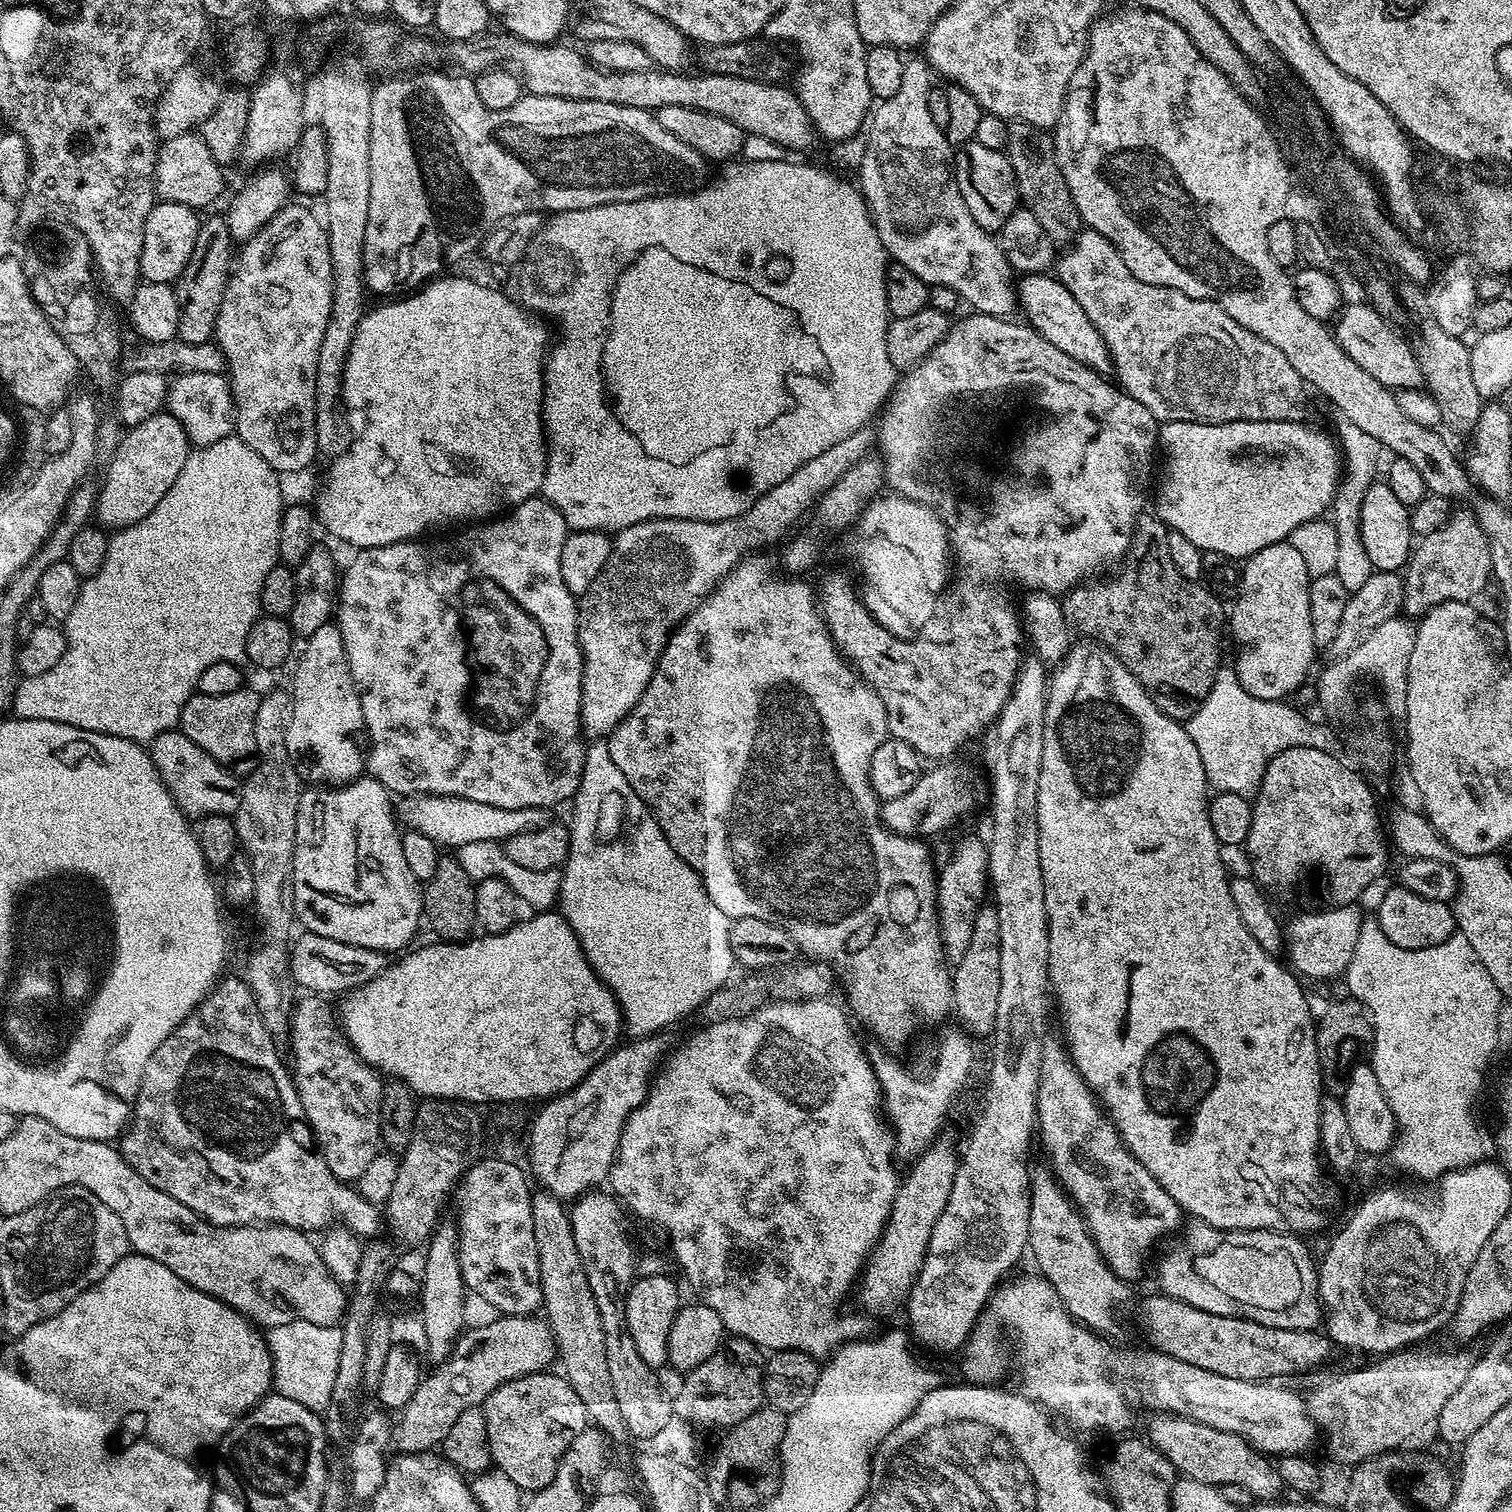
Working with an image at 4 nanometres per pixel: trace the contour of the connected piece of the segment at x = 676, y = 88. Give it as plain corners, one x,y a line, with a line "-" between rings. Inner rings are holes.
485,34
472,40
450,40
431,44
428,40
404,40
400,44
400,56
412,66
436,66
439,60
449,60
461,73
475,74
488,68
503,66
522,77
522,83
531,95
557,96
567,100
597,100
614,102
631,108
641,108
655,113
666,106
686,106
690,110
702,110
734,122
749,137
769,140
780,148
793,148
800,152
818,140
810,118
791,87
783,88
780,82
751,80
722,74
695,74
665,72
649,66
633,72
605,72
591,63
583,51
575,52
564,42
535,44
519,40
511,34
492,36

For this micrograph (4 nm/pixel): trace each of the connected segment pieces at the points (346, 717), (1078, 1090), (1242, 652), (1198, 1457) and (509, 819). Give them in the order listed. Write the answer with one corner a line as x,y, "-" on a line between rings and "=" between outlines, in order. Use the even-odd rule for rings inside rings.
329,622
326,626
314,630
303,641
304,653
296,664
296,673
292,676
290,687
291,708
289,710
288,725
286,726
286,746
293,757
308,760
308,772
313,776
313,781
324,786
339,786
349,784
351,780
359,780
366,768
366,756
360,752
360,744
356,735
361,735
364,719
362,706
356,693
354,682
350,678
350,666
346,662
346,650
342,646
340,627
=
1045,1039
1042,1050
1042,1066
1036,1091
1038,1144
1044,1147
1044,1152
1048,1155
1047,1167
1079,1210
1084,1225
1092,1235
1092,1241
1098,1246
1110,1270
1114,1270
1114,1274
1121,1280
1133,1282
1143,1274
1144,1259
1151,1254
1156,1240
1171,1232
1181,1231
1182,1213
1178,1202
1174,1202
1174,1198
1170,1198
1170,1194
1162,1190
1154,1174
1150,1174
1150,1170
1146,1170
1146,1166
1142,1166
1142,1162
1138,1162
1138,1158
1134,1158
1134,1154
1130,1154
1128,1147
1121,1142
1108,1113
1104,1111
1096,1095
1088,1089
1082,1074
1078,1074
1067,1047
1059,1039
1056,1040
=
1288,540
1266,546
1266,550
1258,550
1243,561
1240,592
1230,608
1230,632
1232,628
1232,640
1237,648
1234,669
1238,682
1254,698
1283,701
1295,694
1309,679
1308,671
1318,655
1314,630
1310,630
1309,579
1306,561
=
1157,1412
1149,1417
1146,1433
1148,1443
1175,1466
1181,1477
1213,1486
1242,1486
1250,1490
1256,1502
1272,1502
1281,1495
1284,1483
1273,1461
1238,1434
1214,1430
1214,1426
1187,1420
1184,1416
1174,1416
1170,1412
=
402,796
395,801
394,812
405,829
426,834
426,838
444,850
461,848
466,842
503,842
514,834
545,828
550,823
550,812
546,808
502,810
461,796

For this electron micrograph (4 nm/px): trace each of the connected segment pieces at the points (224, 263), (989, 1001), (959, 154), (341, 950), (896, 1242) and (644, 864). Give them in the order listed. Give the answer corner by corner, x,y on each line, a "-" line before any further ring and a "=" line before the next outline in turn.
216,214
209,220
205,219
198,230
198,238
194,241
194,254
190,254
190,262
186,262
182,274
174,282
178,298
176,335
179,340
206,344
215,337
218,310
222,306
222,298
233,264
234,242
230,238
230,230
223,215
=
981,904
974,918
974,931
970,934
970,946
962,962
952,969
952,1012
957,1016
959,1027
973,1038
991,1037
992,1027
998,1014
998,989
1001,988
1002,965
998,954
998,910
995,904
=
975,140
963,145
955,153
954,171
958,190
962,190
962,198
966,198
966,207
970,214
974,214
974,222
982,226
982,230
993,234
999,233
1006,218
1014,214
1020,200
1019,190
1016,186
1014,170
1004,152
989,150
=
305,931
291,941
288,953
288,969
291,972
293,985
304,987
308,994
319,994
332,998
335,992
347,994
358,986
378,978
382,970
388,967
390,960
378,950
370,950
362,946
350,946
346,942
334,942
334,938
322,938
318,934
=
944,1139
933,1140
922,1155
911,1161
908,1177
901,1179
896,1190
884,1232
858,1277
860,1304
865,1313
888,1312
895,1304
903,1305
922,1270
930,1234
934,1234
934,1225
942,1218
942,1210
946,1210
954,1174
960,1165
957,1149
952,1149
951,1142
=
592,742
587,745
582,778
570,807
572,807
572,824
570,823
568,834
570,850
568,860
562,865
564,877
558,901
559,911
574,930
574,934
580,939
580,945
583,946
586,958
591,962
593,970
608,985
608,989
616,995
616,1000
620,1003
622,1024
627,1035
629,1032
629,1037
639,1038
663,1033
665,1031
663,1028
668,1028
671,1024
686,1019
695,1008
696,1011
703,1009
706,1001
719,988
725,987
731,981
728,979
732,976
732,968
734,969
730,950
732,920
726,914
722,914
722,910
718,910
718,906
714,906
714,902
710,902
699,874
686,861
678,858
678,854
674,854
670,842
666,842
658,822
648,813
648,807
642,802
642,798
638,798
638,794
634,794
630,782
626,782
626,778
622,778
622,770
618,770
618,766
614,766
614,758
610,758
607,743

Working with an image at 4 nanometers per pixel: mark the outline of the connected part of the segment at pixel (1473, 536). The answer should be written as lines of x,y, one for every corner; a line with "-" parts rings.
1471,511
1456,512
1434,534
1419,537
1402,572
1404,578
1403,615
1419,618
1434,606
1446,602
1472,602
1492,580
1492,563
1486,534

